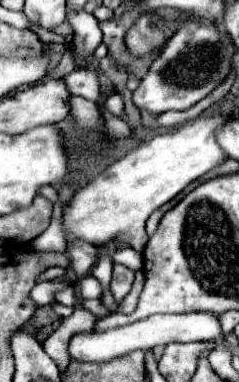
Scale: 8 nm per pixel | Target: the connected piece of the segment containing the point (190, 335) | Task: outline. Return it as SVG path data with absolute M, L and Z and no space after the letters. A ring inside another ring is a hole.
M184 313L184 315L152 315L144 321L136 321L126 327L108 329L102 333L78 333L70 339L70 357L78 361L110 361L114 357L122 357L134 349L152 349L156 345L168 345L174 341L188 343L188 341L212 341L222 335L220 319L212 313Z

